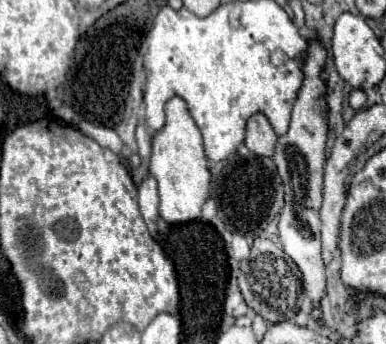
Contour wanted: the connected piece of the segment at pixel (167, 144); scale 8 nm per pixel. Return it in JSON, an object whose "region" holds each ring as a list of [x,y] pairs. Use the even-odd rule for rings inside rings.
{"region":[[[174,95],[164,105],[166,123],[152,139],[150,175],[158,181],[160,193],[160,217],[166,223],[186,223],[200,217],[200,209],[210,193],[210,169],[208,157],[204,155],[204,143],[200,129],[196,127],[192,115],[188,115],[188,105],[184,99]]]}

